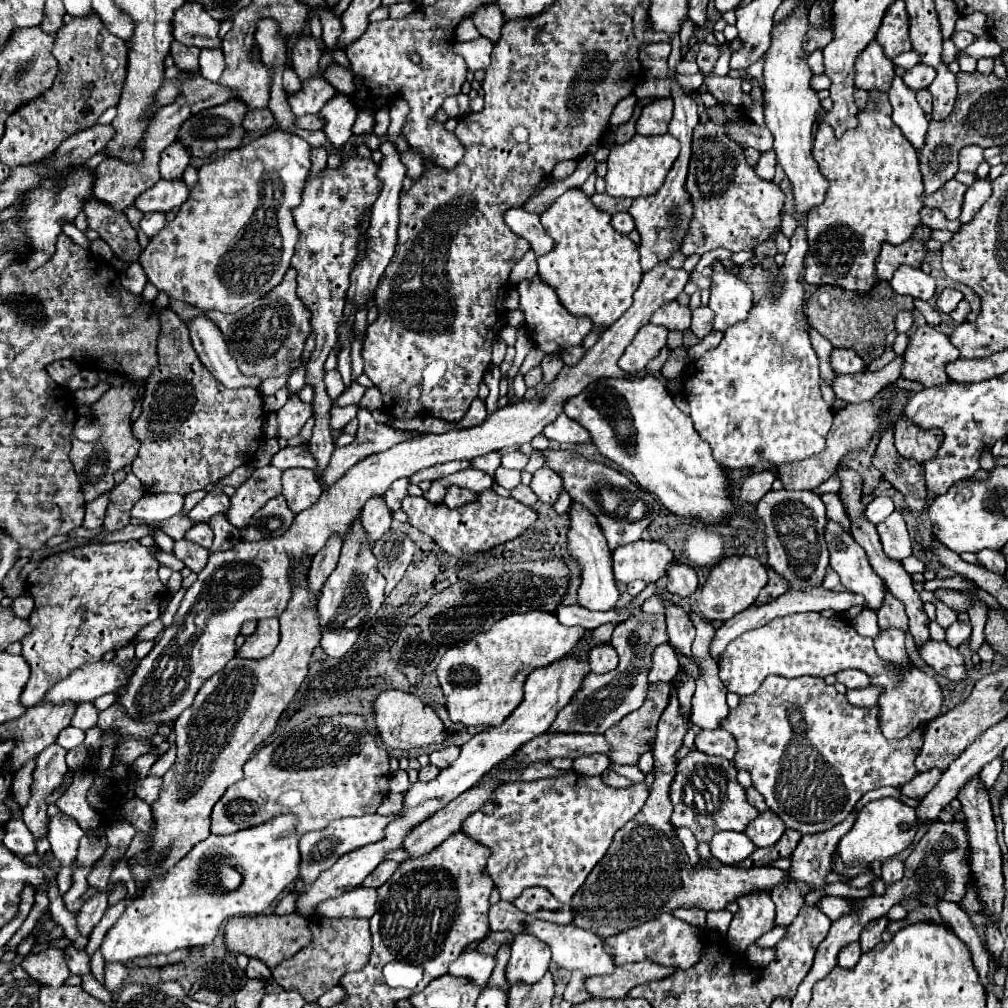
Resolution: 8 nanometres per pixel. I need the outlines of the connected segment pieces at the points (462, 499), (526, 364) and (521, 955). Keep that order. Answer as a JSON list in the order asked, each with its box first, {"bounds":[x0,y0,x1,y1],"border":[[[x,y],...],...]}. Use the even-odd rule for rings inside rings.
[{"bounds":[441,486,477,508],"border":[[[447,486],[445,498],[441,504],[449,506],[449,508],[457,508],[457,506],[465,506],[465,502],[473,502],[473,500],[477,500],[477,492],[463,490],[459,486]]]},{"bounds":[520,346,545,376],"border":[[[533,346],[520,367],[521,374],[524,376],[531,368],[539,366],[544,357],[545,353],[539,350],[537,346]]]},{"bounds":[507,934,551,984],"border":[[[517,934],[511,946],[511,958],[507,964],[507,982],[535,984],[543,978],[551,962],[551,950],[529,934]]]}]

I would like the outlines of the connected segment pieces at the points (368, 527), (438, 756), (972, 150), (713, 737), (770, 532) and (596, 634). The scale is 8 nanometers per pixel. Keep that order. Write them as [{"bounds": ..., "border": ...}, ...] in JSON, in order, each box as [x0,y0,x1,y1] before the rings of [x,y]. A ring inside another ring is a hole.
[{"bounds":[361,496,393,548],"border":[[[381,496],[379,498],[371,498],[365,504],[365,508],[361,512],[361,526],[363,526],[365,534],[367,534],[367,542],[369,542],[371,548],[389,530],[391,520],[393,520],[393,516],[391,516],[391,512],[385,506]]]},{"bounds":[431,746,459,770],"border":[[[447,746],[447,748],[435,750],[435,752],[431,754],[431,764],[437,766],[439,770],[443,770],[443,768],[449,768],[451,762],[453,762],[457,756],[459,756],[459,748],[457,748],[457,746]]]},{"bounds":[959,146,983,172],"border":[[[965,146],[959,152],[959,170],[963,172],[975,172],[981,162],[983,162],[983,148],[979,146]]]},{"bounds":[695,728,737,760],"border":[[[723,728],[699,732],[695,738],[695,746],[697,746],[697,750],[701,750],[709,756],[721,756],[727,760],[733,760],[735,752],[737,752],[735,738]]]},{"bounds":[757,490,829,590],"border":[[[771,490],[759,500],[757,516],[765,524],[767,566],[777,570],[777,574],[781,574],[793,590],[821,586],[829,566],[829,552],[823,540],[827,516],[821,498],[809,490]]]},{"bounds":[591,624,615,642],"border":[[[606,624],[595,629],[591,635],[591,640],[596,642],[609,642],[615,628],[613,624]]]}]

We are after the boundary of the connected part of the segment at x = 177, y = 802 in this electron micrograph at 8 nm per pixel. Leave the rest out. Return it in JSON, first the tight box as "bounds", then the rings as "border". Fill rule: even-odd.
{"bounds":[131,578,321,884],"border":[[[305,578],[295,582],[293,596],[279,622],[281,640],[269,658],[243,660],[235,656],[235,668],[225,668],[221,674],[209,678],[195,696],[193,706],[175,720],[177,760],[163,776],[159,800],[151,806],[155,816],[151,834],[155,844],[149,852],[165,852],[167,858],[157,866],[133,866],[131,874],[135,882],[147,884],[209,836],[209,816],[215,802],[243,776],[243,764],[251,758],[253,750],[273,734],[281,712],[289,706],[305,680],[311,652],[321,640],[317,600],[313,600]]]}

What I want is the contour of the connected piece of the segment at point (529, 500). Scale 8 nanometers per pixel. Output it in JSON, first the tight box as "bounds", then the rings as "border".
{"bounds":[511,484,539,506],"border":[[[525,484],[515,486],[515,488],[511,490],[511,494],[513,494],[515,500],[519,500],[519,502],[523,502],[523,504],[527,504],[527,506],[535,506],[535,504],[539,502],[539,498],[535,496],[535,492],[533,492],[529,486],[525,486]]]}

